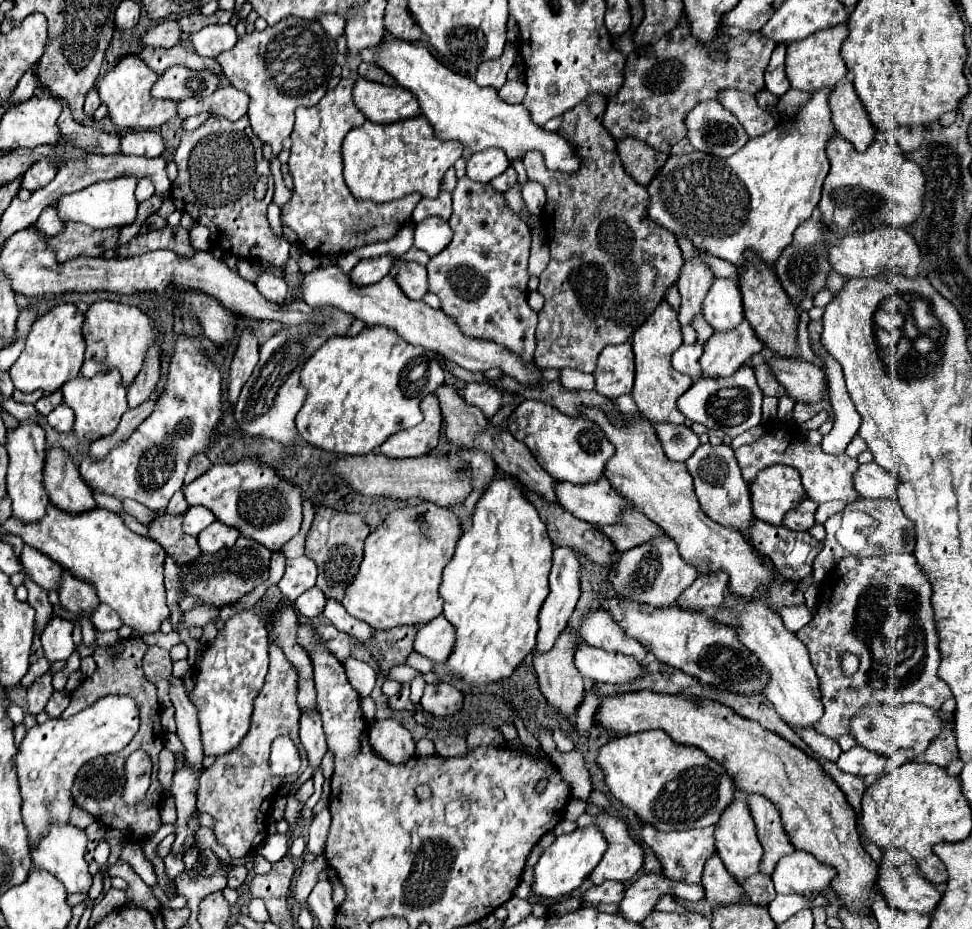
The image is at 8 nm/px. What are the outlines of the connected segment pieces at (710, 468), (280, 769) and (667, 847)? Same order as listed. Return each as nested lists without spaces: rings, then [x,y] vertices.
[[[710,443],[698,445],[698,449],[688,457],[686,467],[694,477],[696,495],[706,515],[712,517],[714,521],[720,521],[722,525],[730,525],[740,533],[744,533],[744,529],[750,525],[748,521],[752,521],[754,515],[752,515],[752,503],[750,503],[750,489],[740,473],[740,465],[736,463],[732,447],[724,443],[716,447]]]
[[[290,737],[274,739],[268,765],[270,765],[270,773],[278,775],[278,777],[288,777],[288,775],[298,773],[300,755],[298,755],[298,749]]]
[[[652,825],[642,827],[642,839],[644,843],[656,853],[656,857],[662,863],[662,869],[668,877],[674,881],[684,881],[684,883],[700,883],[702,881],[702,871],[708,861],[716,853],[716,841],[714,841],[714,831],[716,825],[704,827],[704,829],[690,829],[690,831],[672,831],[672,833],[660,833]]]

